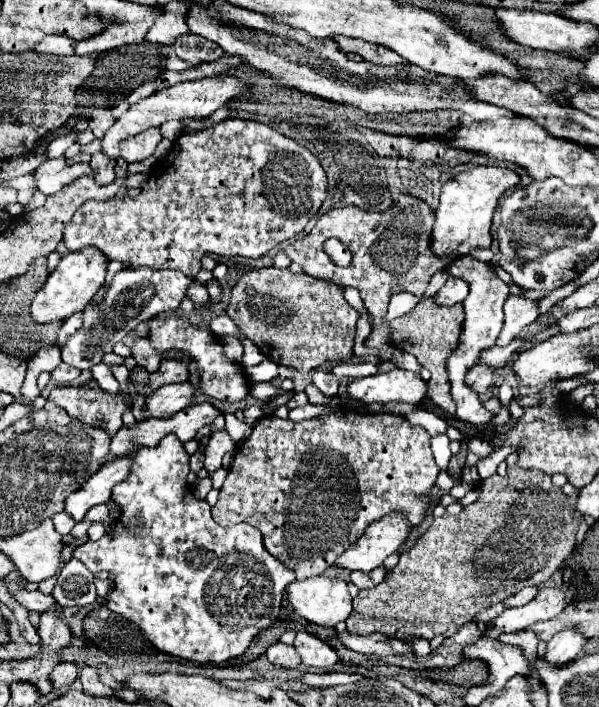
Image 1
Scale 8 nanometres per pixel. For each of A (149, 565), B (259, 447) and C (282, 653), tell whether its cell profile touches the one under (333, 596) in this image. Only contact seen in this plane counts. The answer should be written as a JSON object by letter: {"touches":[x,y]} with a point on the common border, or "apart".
{"A":{"touches":[288,584]},"B":{"touches":[309,577]},"C":"apart"}

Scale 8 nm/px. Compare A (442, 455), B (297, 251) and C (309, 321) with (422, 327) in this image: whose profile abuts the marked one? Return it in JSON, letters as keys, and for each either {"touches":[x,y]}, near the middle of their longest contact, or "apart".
{"A":"apart","B":{"touches":[390,334]},"C":"apart"}

